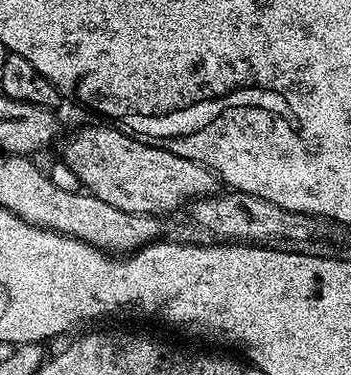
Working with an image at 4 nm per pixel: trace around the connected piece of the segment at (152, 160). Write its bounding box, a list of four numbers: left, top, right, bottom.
[63,123,219,215]

